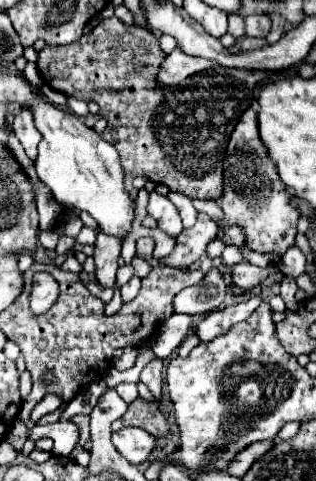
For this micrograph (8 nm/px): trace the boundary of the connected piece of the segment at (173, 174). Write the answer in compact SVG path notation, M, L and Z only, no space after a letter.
M109 17L103 19L91 31L91 35L83 35L71 45L47 45L45 49L41 49L37 57L37 67L39 75L51 89L81 101L95 101L101 107L99 115L107 119L107 129L101 137L115 145L115 149L119 151L125 171L125 189L131 197L137 195L131 183L139 175L151 179L157 185L167 185L171 191L179 191L189 199L217 201L223 197L223 157L229 135L243 111L251 105L255 85L263 81L269 73L215 67L215 71L203 71L199 73L199 77L187 77L183 85L165 89L157 81L157 71L163 59L165 53L159 47L159 37L151 29L137 25L129 27L117 17Z

